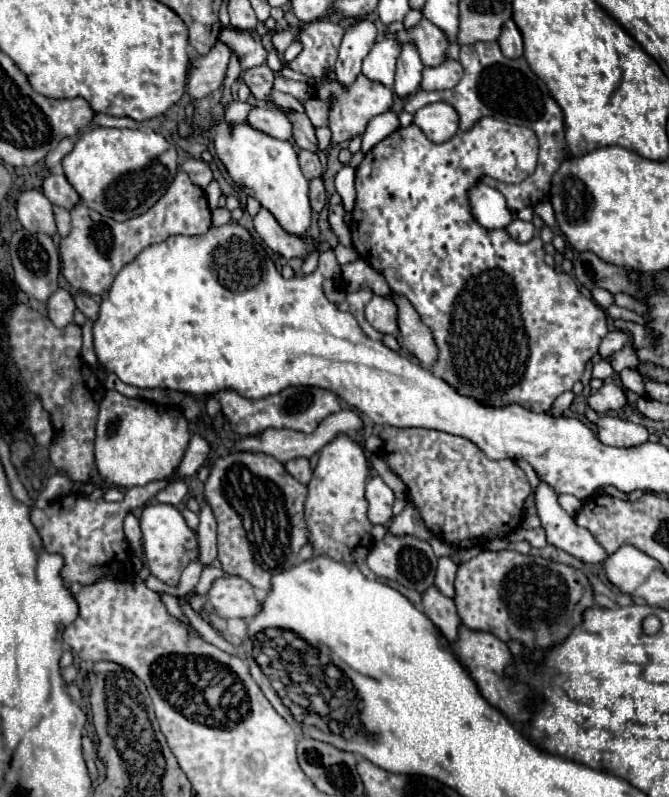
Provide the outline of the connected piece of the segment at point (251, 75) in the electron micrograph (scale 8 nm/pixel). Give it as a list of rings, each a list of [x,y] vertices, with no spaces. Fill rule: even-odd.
[[[260,65],[260,67],[252,67],[248,71],[244,71],[244,83],[250,87],[252,95],[256,97],[256,101],[264,101],[268,107],[274,107],[270,103],[270,91],[274,85],[274,73],[272,69],[268,69],[268,65]]]

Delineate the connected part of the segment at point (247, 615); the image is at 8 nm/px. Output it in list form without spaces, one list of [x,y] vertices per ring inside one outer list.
[[[240,577],[216,579],[208,591],[208,601],[224,619],[252,619],[260,611],[260,601],[254,597],[254,587]]]

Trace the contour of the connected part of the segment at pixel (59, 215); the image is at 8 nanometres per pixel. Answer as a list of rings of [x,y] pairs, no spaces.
[[[52,205],[52,207],[54,207],[52,211],[54,211],[58,233],[60,233],[60,237],[66,237],[68,231],[70,231],[70,213],[64,207],[58,207],[58,205]]]

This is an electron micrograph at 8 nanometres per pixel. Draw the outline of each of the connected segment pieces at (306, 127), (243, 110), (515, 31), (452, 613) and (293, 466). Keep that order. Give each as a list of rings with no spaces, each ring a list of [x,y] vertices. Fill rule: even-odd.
[[[292,109],[288,111],[288,119],[292,119],[292,137],[296,141],[296,145],[300,149],[308,149],[308,151],[316,151],[316,135],[314,135],[314,125],[310,123],[310,119],[306,117],[306,113],[298,113]]]
[[[234,101],[234,103],[224,111],[224,121],[226,121],[226,123],[232,123],[232,121],[242,123],[242,121],[246,119],[246,115],[248,115],[248,111],[250,111],[250,109],[252,109],[252,105],[250,105],[250,103]]]
[[[512,19],[504,23],[502,33],[498,37],[498,43],[500,43],[500,49],[504,51],[504,55],[508,55],[508,59],[518,59],[524,53],[522,33],[520,33],[520,29],[516,27],[516,23]]]
[[[430,587],[422,595],[422,605],[424,605],[424,615],[440,629],[440,633],[454,643],[460,633],[460,617],[456,613],[456,605],[452,599],[444,597],[436,587]]]
[[[292,459],[292,461],[288,461],[286,465],[286,471],[296,479],[296,481],[300,481],[300,483],[308,483],[310,481],[310,477],[312,477],[312,471],[310,471],[310,467],[308,467],[308,459]]]

